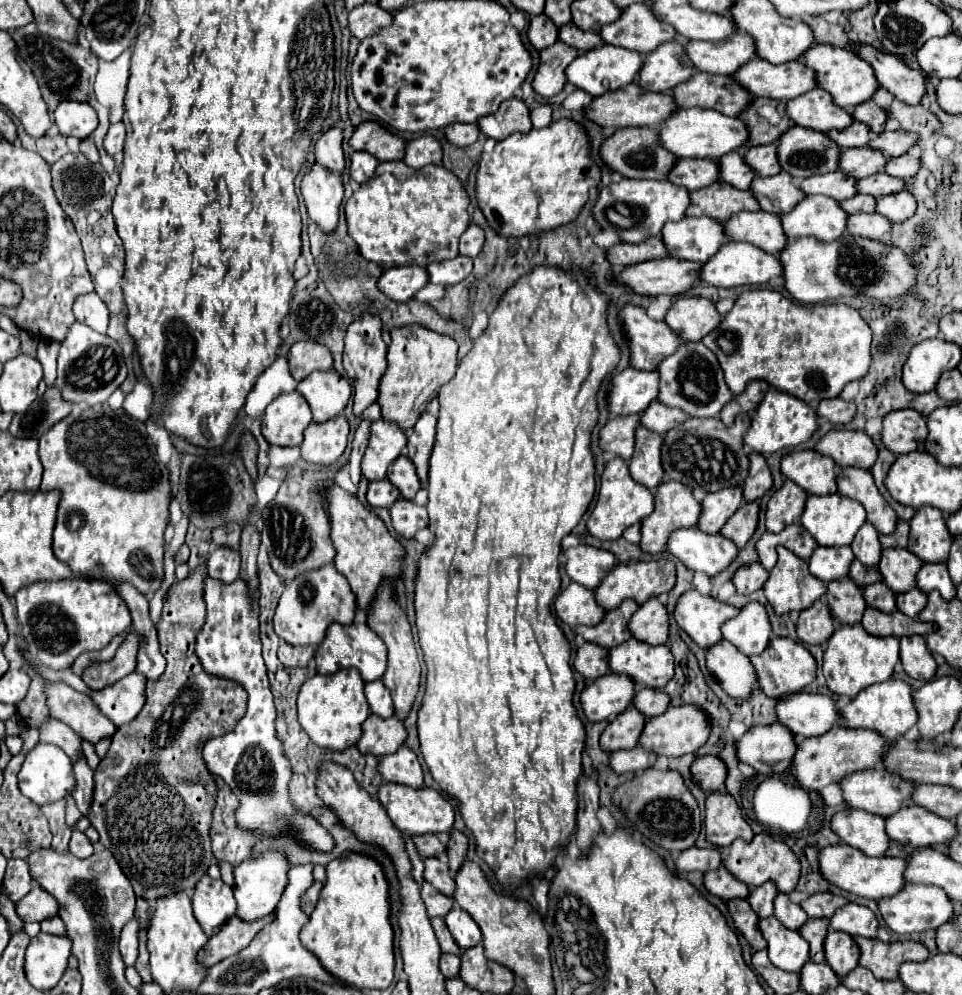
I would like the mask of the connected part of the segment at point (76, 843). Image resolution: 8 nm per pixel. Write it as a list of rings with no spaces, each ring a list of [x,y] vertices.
[[[74,831],[70,839],[70,853],[78,859],[86,859],[94,853],[94,845],[88,841],[88,837],[82,831]]]

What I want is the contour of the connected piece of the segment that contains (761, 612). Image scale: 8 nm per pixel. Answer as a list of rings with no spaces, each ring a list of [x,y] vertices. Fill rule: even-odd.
[[[756,601],[746,603],[734,619],[726,621],[720,627],[720,631],[722,637],[730,641],[746,657],[762,653],[768,647],[772,635],[766,609]]]

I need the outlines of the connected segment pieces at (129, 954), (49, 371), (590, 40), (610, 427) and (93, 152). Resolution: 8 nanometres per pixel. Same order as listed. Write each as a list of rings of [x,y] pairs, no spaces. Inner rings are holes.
[[[136,917],[122,929],[120,953],[122,953],[122,961],[128,967],[134,965],[134,961],[138,957],[138,921],[136,921]]]
[[[42,339],[37,347],[37,359],[42,364],[44,380],[48,387],[52,386],[57,378],[57,357],[60,345],[59,342]]]
[[[572,23],[560,27],[558,39],[560,39],[562,43],[566,43],[566,45],[578,49],[578,51],[588,51],[588,49],[594,49],[596,45],[602,43],[602,39],[600,39],[598,33],[582,31],[582,29],[578,29],[576,25],[572,25]]]
[[[640,415],[628,417],[614,417],[610,419],[598,435],[598,445],[604,453],[618,455],[620,459],[628,461],[634,453],[634,431],[640,425]]]
[[[86,137],[84,141],[80,141],[80,151],[82,151],[92,163],[98,163],[98,149],[96,149],[92,137]]]

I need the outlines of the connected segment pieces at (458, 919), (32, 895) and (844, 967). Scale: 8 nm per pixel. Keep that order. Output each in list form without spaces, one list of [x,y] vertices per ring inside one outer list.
[[[452,907],[452,911],[448,911],[448,915],[444,917],[444,923],[450,929],[450,933],[460,949],[468,949],[482,939],[482,933],[480,933],[478,925],[474,923],[474,919],[460,907]]]
[[[34,885],[32,891],[20,903],[16,903],[16,913],[24,923],[30,923],[30,921],[40,923],[58,913],[58,903],[56,903],[56,899],[50,897],[50,893],[46,893],[42,887]]]
[[[828,931],[826,941],[824,941],[824,953],[826,953],[828,965],[840,979],[846,973],[850,973],[854,967],[858,967],[860,949],[848,933]]]

